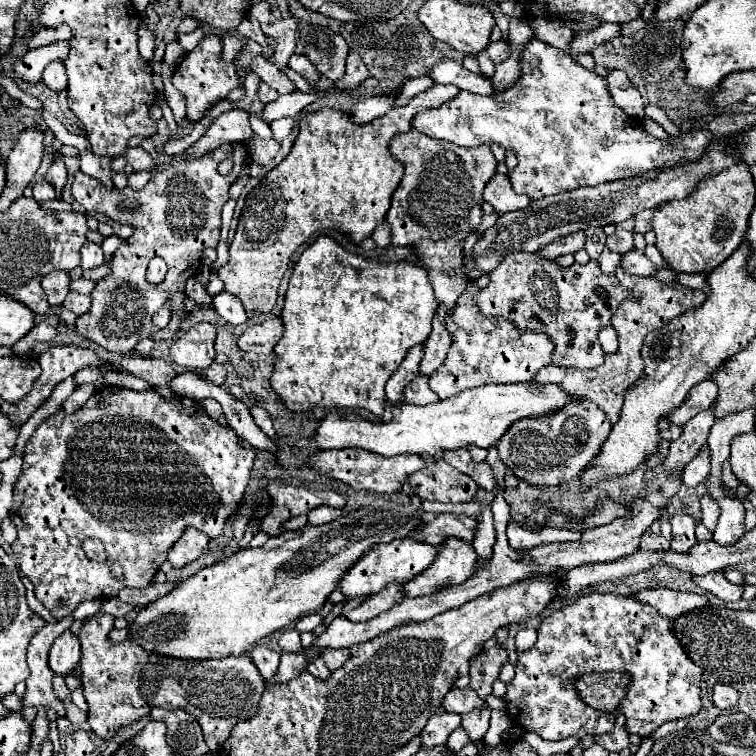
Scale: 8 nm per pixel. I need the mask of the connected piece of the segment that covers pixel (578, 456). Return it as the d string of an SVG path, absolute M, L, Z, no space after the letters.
M581 400L579 404L571 402L557 414L541 420L519 420L497 442L497 450L501 462L513 476L539 490L549 490L569 484L575 476L579 476L579 472L599 454L609 432L611 422L605 412L591 404L591 400Z

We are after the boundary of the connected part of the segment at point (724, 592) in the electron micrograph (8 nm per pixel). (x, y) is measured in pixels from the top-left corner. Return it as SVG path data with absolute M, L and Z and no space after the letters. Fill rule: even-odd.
M709 572L705 576L691 576L693 582L703 588L705 592L711 592L715 594L717 598L721 600L741 600L741 594L743 594L743 588L741 586L735 586L735 584L729 584L727 578L723 576L723 572Z

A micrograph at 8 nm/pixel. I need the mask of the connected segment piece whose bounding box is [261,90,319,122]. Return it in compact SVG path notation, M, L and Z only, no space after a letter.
M291 92L287 96L279 96L275 102L267 104L265 110L263 110L263 120L265 122L271 122L271 120L277 120L277 118L283 118L283 116L297 116L303 108L307 108L309 104L317 102L319 96L313 94L313 92Z

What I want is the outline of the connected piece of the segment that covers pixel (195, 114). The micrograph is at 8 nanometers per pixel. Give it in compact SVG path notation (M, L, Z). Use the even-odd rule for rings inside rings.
M207 34L197 44L195 50L185 54L179 68L173 74L173 86L187 98L187 116L185 118L191 124L197 124L201 118L205 118L209 108L213 108L221 100L227 100L229 92L241 86L235 64L233 62L223 62L221 52L223 52L221 36L219 34Z

